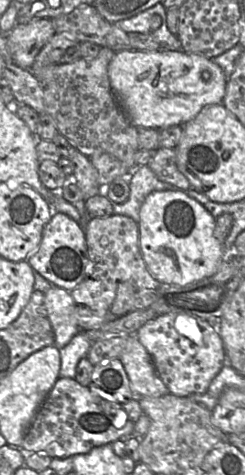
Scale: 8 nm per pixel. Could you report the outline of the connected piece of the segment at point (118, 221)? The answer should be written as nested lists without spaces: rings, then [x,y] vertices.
[[[126,215],[90,217],[84,224],[88,263],[83,280],[70,291],[77,305],[96,311],[109,311],[123,282],[135,284],[137,289],[157,290],[162,284],[149,272],[139,245],[138,223]]]

